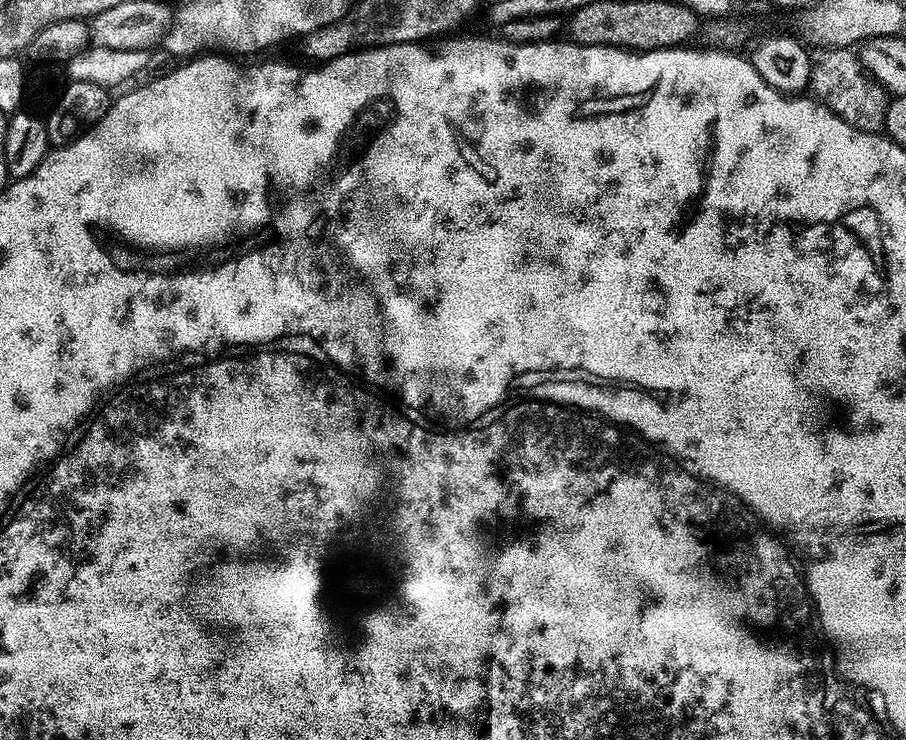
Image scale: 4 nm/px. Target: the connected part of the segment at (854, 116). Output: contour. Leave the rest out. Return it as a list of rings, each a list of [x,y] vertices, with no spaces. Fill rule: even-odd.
[[[822,48],[812,56],[810,92],[826,105],[842,122],[850,122],[863,132],[885,131],[890,93],[883,84],[873,80],[860,65],[860,57],[852,48]]]

